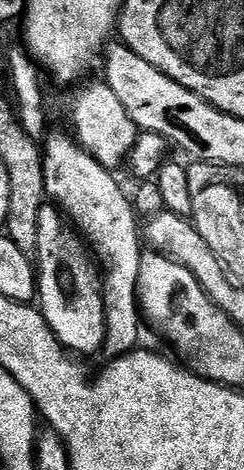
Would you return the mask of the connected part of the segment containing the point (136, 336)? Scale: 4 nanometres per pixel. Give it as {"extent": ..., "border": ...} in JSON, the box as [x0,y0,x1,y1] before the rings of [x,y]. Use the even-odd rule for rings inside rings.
{"extent":[42,132,144,357],"border":[[[58,132],[55,136],[47,135],[44,142],[42,161],[44,162],[44,182],[46,195],[65,215],[71,225],[84,237],[102,274],[102,297],[104,298],[104,326],[106,343],[104,352],[107,357],[126,356],[139,347],[142,340],[144,317],[138,303],[138,283],[140,282],[140,262],[144,251],[144,240],[140,235],[140,220],[134,211],[134,205],[128,192],[118,185],[118,180],[111,169],[96,162],[82,149],[73,135]]]}

